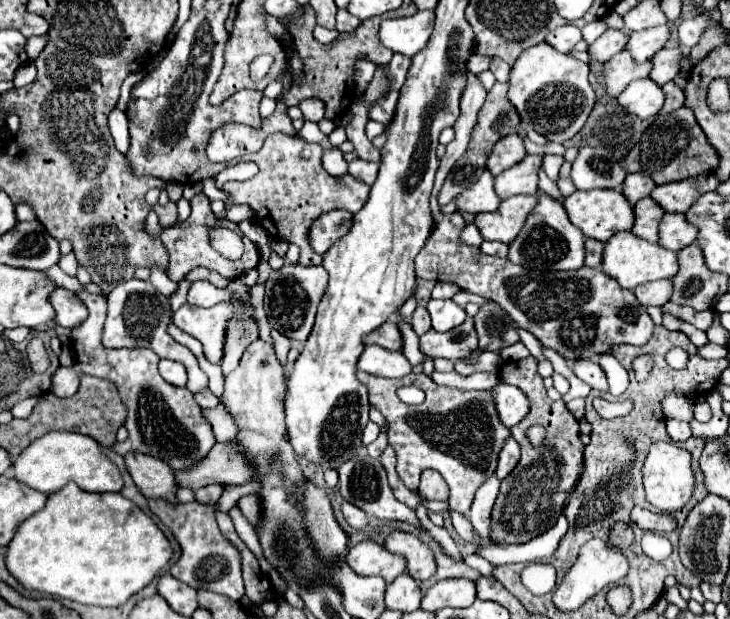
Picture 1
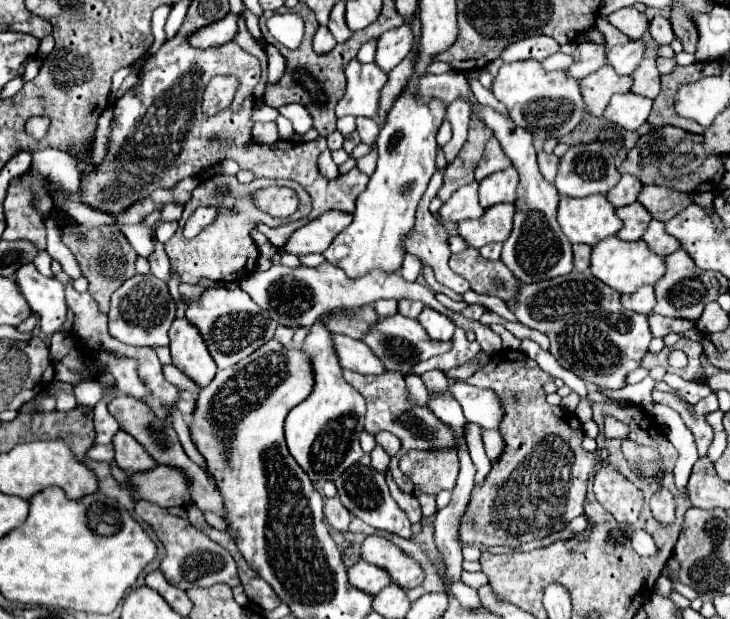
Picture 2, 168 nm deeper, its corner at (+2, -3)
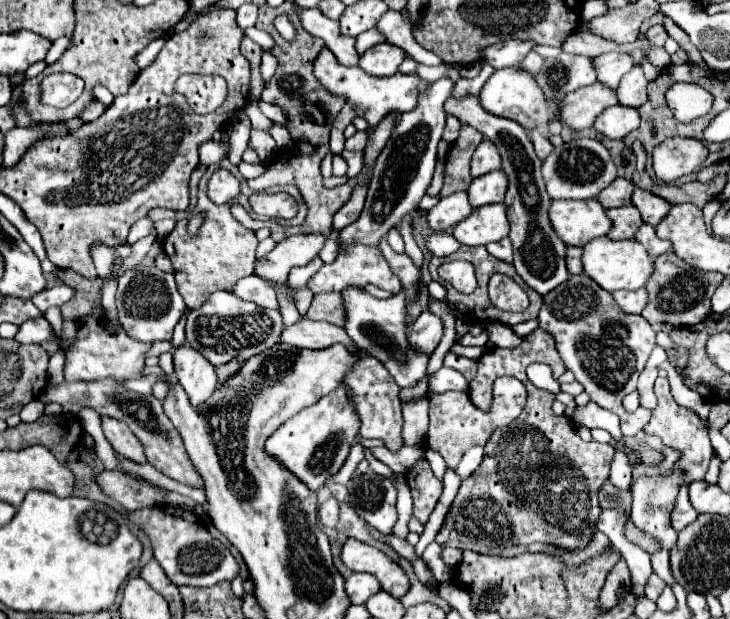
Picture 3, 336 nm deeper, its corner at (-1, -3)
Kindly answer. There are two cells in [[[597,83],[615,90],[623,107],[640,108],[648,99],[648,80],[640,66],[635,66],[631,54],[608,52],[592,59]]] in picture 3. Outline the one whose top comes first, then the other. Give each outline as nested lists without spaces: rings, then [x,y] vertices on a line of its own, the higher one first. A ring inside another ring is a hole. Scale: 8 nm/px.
[[[608,52],[594,57],[592,66],[595,66],[597,83],[603,83],[604,87],[617,90],[623,75],[631,71],[635,65],[631,54]]]
[[[640,66],[632,67],[631,71],[623,75],[619,87],[615,90],[617,101],[623,107],[640,108],[648,99],[648,80]]]

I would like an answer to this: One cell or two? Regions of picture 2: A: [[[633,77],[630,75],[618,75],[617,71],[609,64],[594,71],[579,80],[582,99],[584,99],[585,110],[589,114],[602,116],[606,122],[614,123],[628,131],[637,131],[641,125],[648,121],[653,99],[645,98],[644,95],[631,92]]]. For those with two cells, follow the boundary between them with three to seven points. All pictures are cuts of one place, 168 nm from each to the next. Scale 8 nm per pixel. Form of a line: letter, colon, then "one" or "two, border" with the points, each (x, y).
A: two, border (630, 91), (616, 93), (609, 100), (602, 112), (602, 116)

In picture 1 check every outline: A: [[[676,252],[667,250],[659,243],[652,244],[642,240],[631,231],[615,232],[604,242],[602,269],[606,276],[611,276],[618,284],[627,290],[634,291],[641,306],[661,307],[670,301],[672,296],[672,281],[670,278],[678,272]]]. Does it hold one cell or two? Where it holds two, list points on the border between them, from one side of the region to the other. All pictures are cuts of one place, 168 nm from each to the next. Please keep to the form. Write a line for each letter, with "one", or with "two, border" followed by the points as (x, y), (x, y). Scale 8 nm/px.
A: two, border (669, 279), (660, 278), (640, 283), (634, 290)

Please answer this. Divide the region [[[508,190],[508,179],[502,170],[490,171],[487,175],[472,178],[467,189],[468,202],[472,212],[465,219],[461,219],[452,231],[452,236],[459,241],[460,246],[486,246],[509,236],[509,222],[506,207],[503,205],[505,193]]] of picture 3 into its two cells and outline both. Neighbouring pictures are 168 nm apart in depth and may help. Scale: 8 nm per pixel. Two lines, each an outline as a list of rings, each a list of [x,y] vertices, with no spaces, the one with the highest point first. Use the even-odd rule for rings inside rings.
[[[502,170],[490,171],[487,175],[472,178],[467,189],[468,202],[471,207],[503,203],[508,190],[508,179]]]
[[[503,203],[472,208],[470,215],[461,219],[452,231],[460,246],[486,246],[509,236],[509,222]]]

